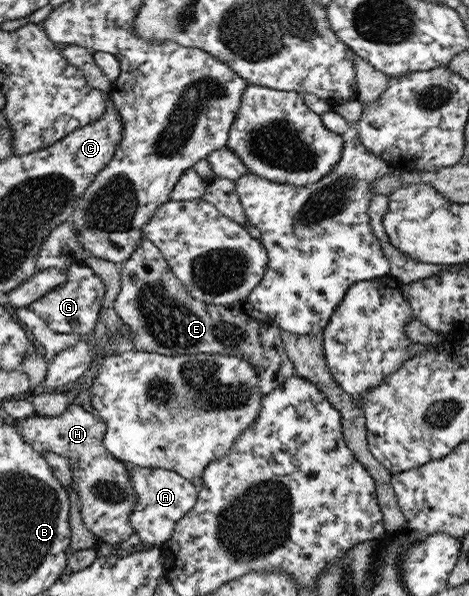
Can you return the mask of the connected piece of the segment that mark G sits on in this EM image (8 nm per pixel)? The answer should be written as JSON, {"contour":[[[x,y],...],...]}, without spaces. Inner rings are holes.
{"contour":[[[76,262],[68,269],[68,276],[62,284],[32,302],[27,308],[39,315],[49,329],[65,334],[86,336],[92,334],[101,316],[101,302],[106,293],[102,279],[85,262]]]}

